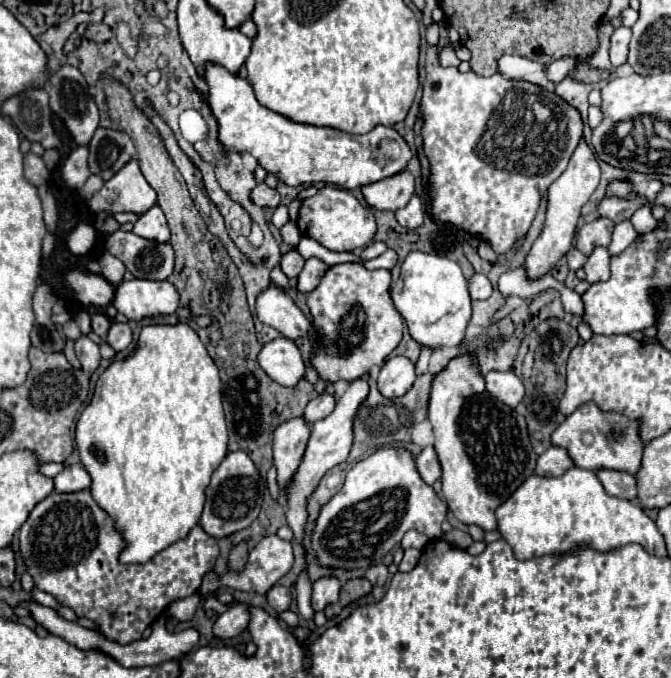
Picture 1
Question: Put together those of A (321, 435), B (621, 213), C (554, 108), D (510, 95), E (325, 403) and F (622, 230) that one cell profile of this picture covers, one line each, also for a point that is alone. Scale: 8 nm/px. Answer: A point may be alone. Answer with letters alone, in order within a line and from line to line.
A
B
C D
E
F

